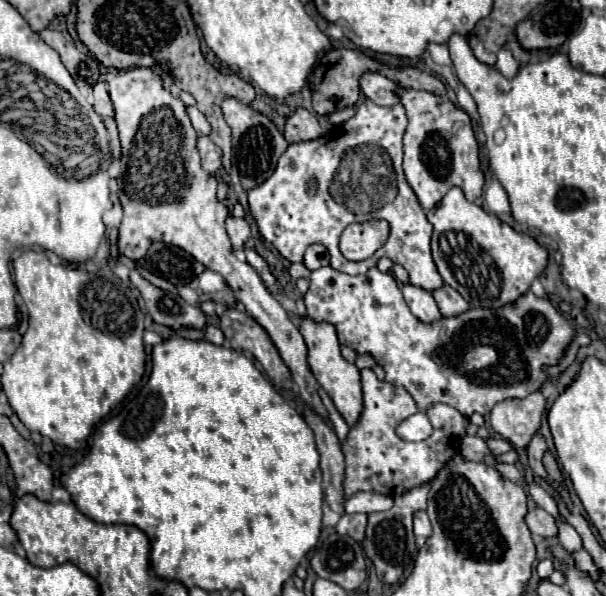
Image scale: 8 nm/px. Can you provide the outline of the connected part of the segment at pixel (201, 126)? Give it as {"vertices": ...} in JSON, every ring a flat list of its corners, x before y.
{"vertices":[[188,107,188,115,190,115,192,125,196,127,196,131,198,131,200,135,210,137,210,133,212,133,212,125,210,125,210,123,208,123,208,119,204,117,204,113,202,113,202,111,198,111,196,107]]}

